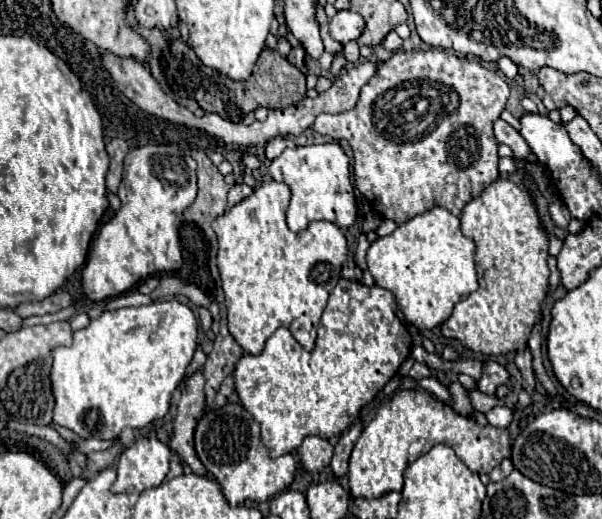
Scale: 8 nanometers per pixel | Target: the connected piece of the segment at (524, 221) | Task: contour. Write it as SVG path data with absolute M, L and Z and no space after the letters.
M498 178L478 198L464 206L460 222L462 234L476 242L476 272L480 288L454 306L452 316L442 324L442 336L458 340L466 350L482 356L516 352L520 346L526 346L528 336L540 316L540 304L548 290L548 238L538 226L538 212L524 188L516 186L508 178Z

